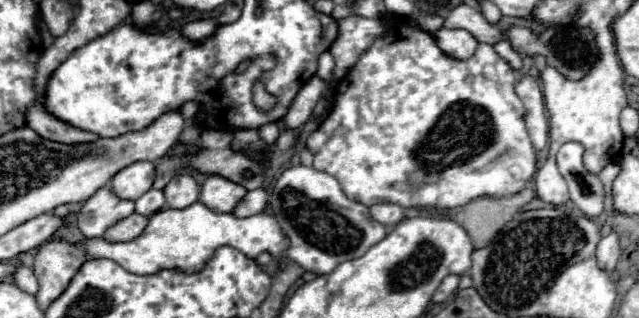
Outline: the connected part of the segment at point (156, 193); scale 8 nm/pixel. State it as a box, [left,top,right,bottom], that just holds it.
[136,190,166,216]

